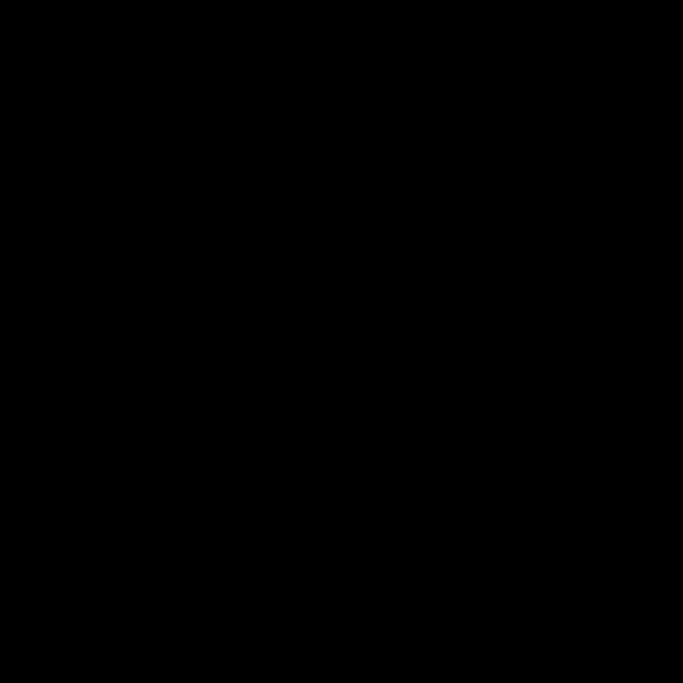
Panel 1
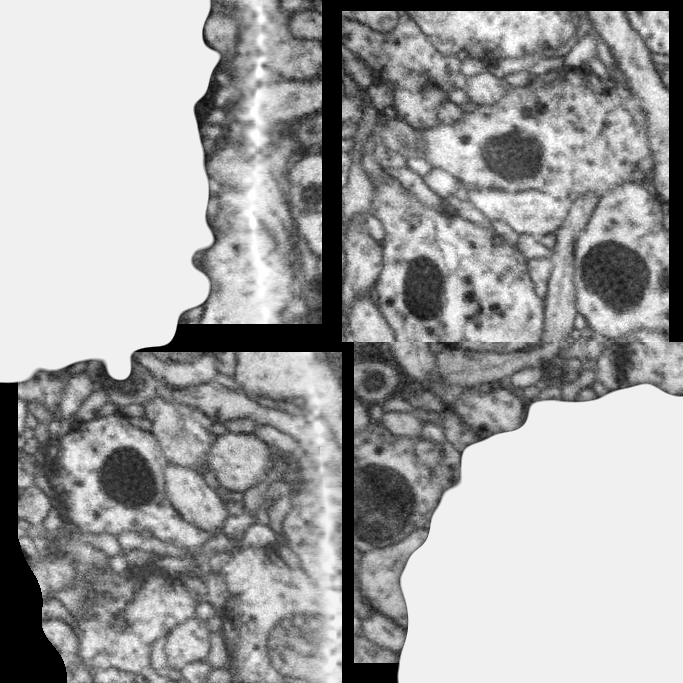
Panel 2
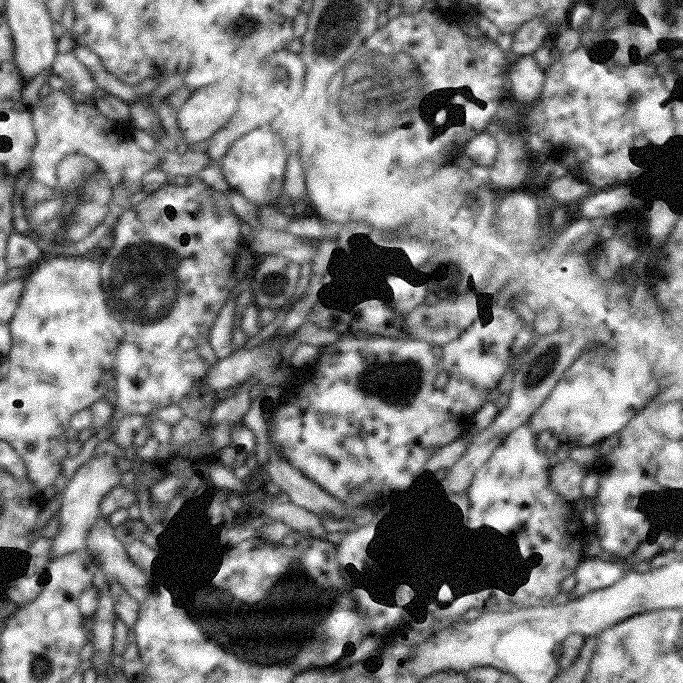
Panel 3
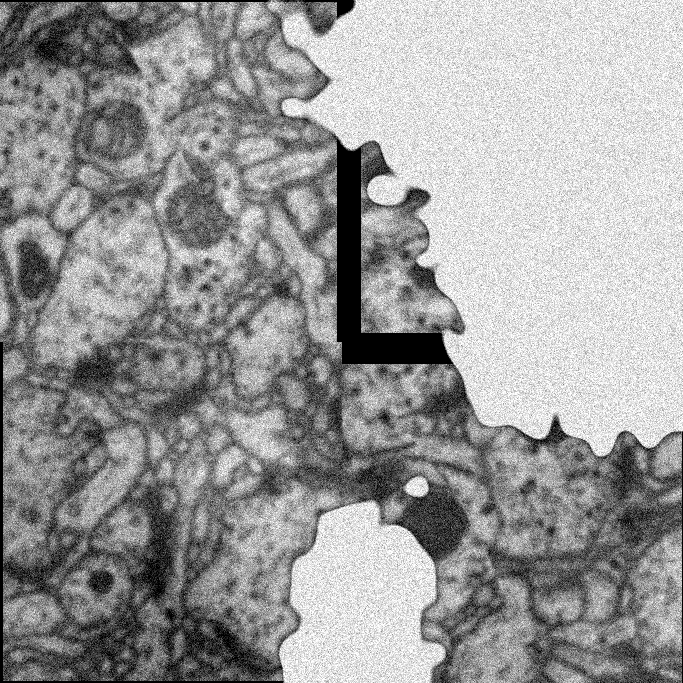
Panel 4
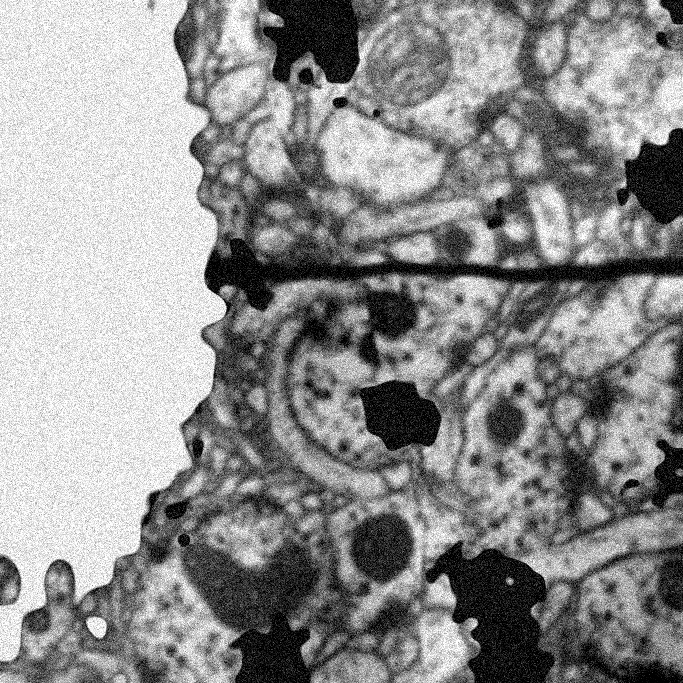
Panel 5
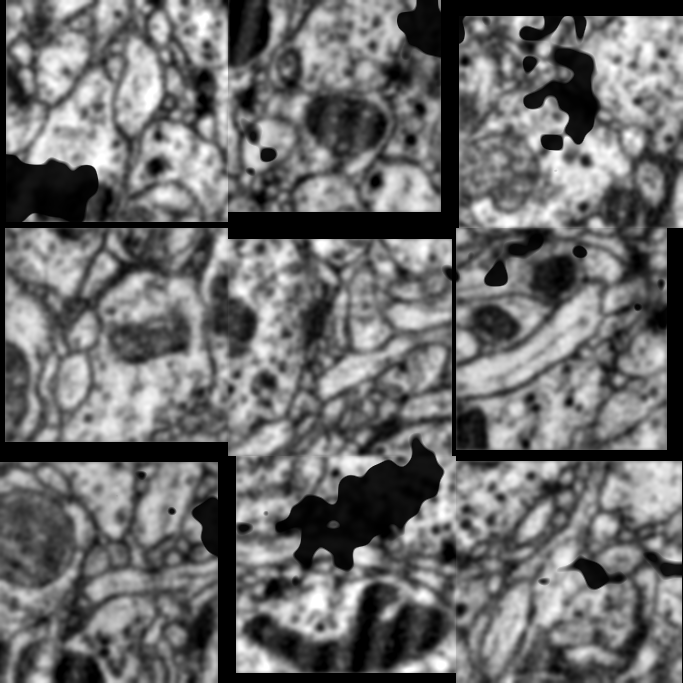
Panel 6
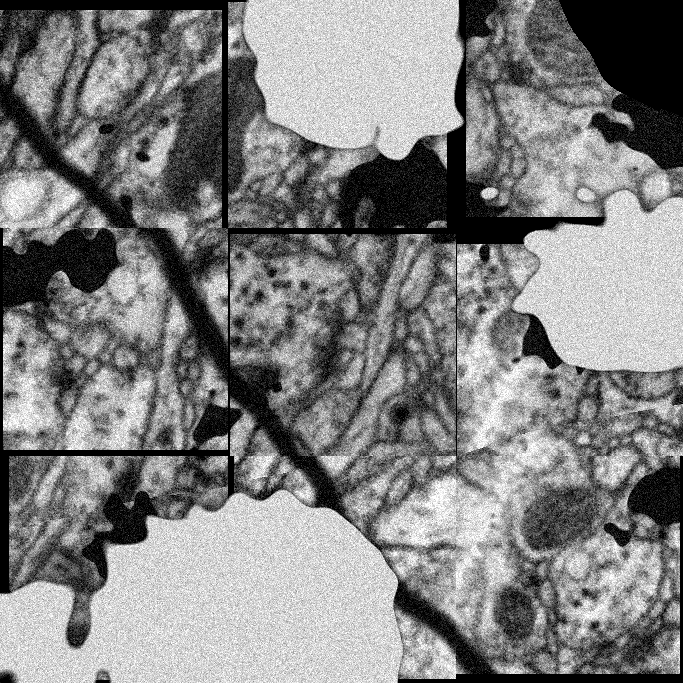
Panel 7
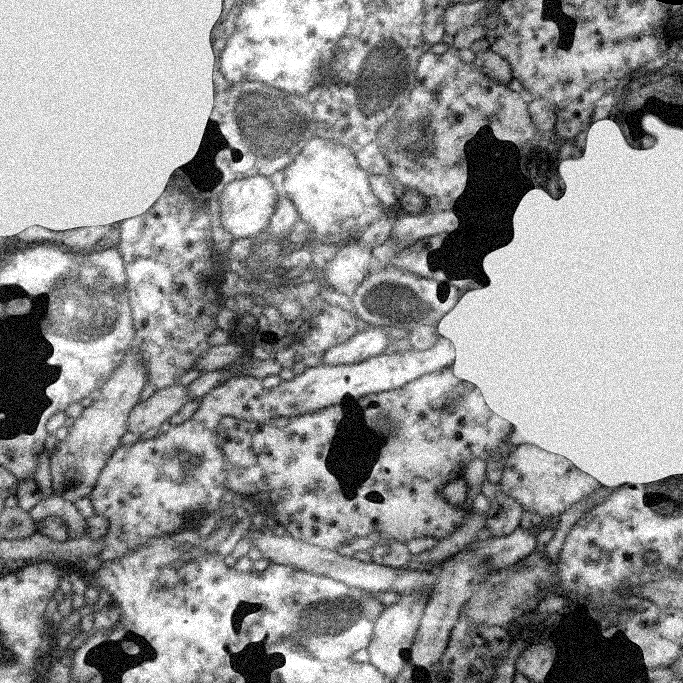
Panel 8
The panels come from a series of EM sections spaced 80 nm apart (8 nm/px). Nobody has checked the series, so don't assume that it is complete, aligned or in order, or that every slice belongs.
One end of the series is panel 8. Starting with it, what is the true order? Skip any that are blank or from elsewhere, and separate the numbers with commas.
8, 6, 7, 3, 5, 2, 4

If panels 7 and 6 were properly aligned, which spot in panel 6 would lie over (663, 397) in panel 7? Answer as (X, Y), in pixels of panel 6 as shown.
(176, 179)

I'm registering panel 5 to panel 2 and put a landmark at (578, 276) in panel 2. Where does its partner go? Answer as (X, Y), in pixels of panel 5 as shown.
(384, 509)

